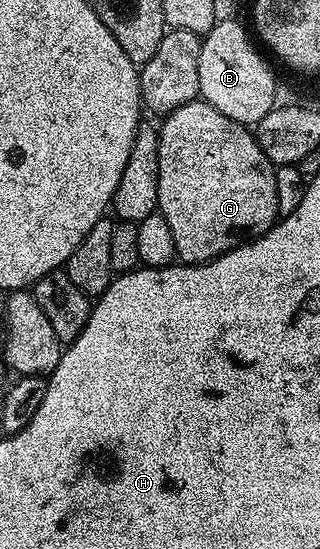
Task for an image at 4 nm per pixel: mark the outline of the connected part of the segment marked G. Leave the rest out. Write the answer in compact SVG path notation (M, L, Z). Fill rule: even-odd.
M200 99L171 111L159 125L159 195L157 208L171 226L177 261L186 265L203 265L227 251L254 241L277 224L279 214L275 199L275 166L263 155L254 130L235 119L227 119L223 111L215 111L211 103Z

